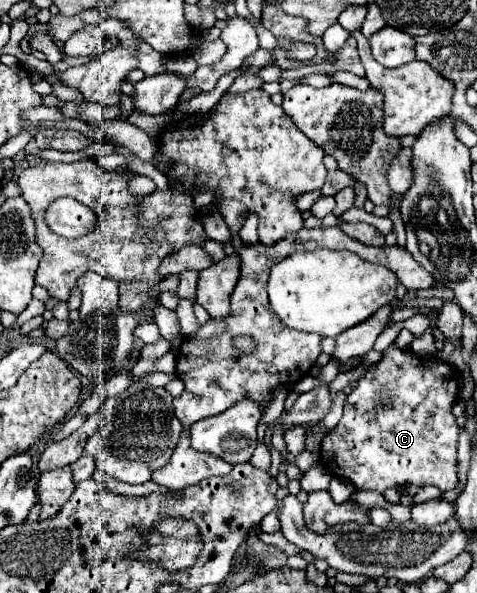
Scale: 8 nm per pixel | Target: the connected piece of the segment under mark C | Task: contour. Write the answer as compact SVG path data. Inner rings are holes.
M390 344L384 350L382 362L378 362L356 388L348 394L344 414L336 428L332 428L320 448L320 462L336 476L354 484L356 490L384 492L398 486L436 486L440 490L452 490L456 478L456 450L460 438L460 426L452 414L452 404L458 398L460 380L456 370L436 356L422 358L412 350L402 350Z

